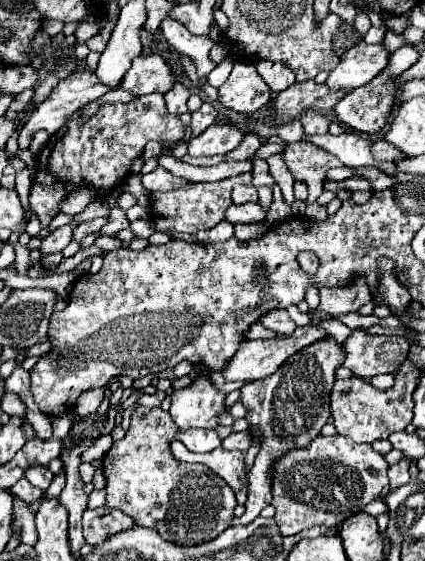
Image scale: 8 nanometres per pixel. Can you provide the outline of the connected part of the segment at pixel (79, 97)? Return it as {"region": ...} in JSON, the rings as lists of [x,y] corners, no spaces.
{"region":[[[88,70],[76,72],[68,80],[62,80],[62,84],[58,84],[58,88],[54,88],[54,94],[50,94],[50,100],[46,100],[46,104],[40,104],[36,108],[36,112],[32,114],[32,118],[28,120],[28,124],[22,128],[22,132],[18,136],[18,146],[22,150],[26,150],[32,142],[32,136],[36,130],[47,128],[49,135],[56,133],[58,128],[62,128],[62,120],[66,120],[66,116],[70,116],[70,112],[76,112],[78,108],[86,106],[88,102],[98,100],[108,90],[112,90],[112,88],[102,84],[98,80],[98,76]]]}

